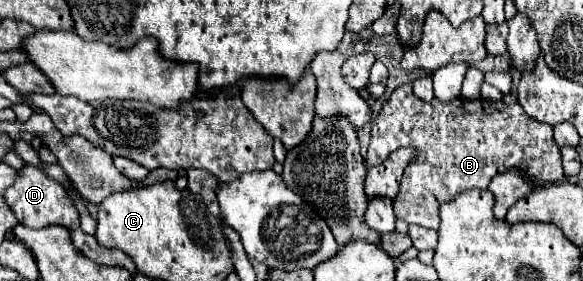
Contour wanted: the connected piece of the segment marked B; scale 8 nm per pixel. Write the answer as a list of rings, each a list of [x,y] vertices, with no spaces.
[[[405,83],[397,87],[391,97],[385,101],[379,115],[373,119],[371,125],[371,143],[367,149],[365,165],[373,167],[383,163],[393,151],[399,147],[411,147],[413,149],[413,161],[407,165],[401,181],[401,189],[397,199],[393,201],[395,217],[407,221],[409,225],[421,225],[427,229],[439,227],[439,207],[441,203],[453,201],[459,193],[469,189],[487,189],[489,181],[505,173],[509,169],[519,169],[523,177],[535,181],[535,187],[547,181],[559,181],[563,177],[561,167],[561,151],[553,141],[553,127],[547,123],[537,123],[535,119],[529,119],[525,111],[521,111],[519,103],[505,105],[503,101],[487,101],[487,99],[453,99],[449,103],[443,103],[439,99],[433,99],[431,103],[415,97],[411,83]]]

